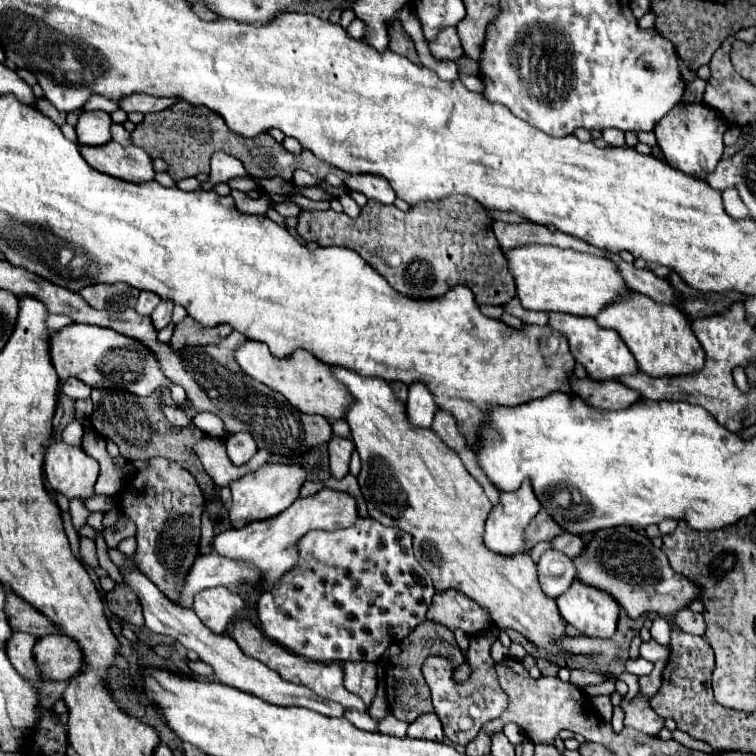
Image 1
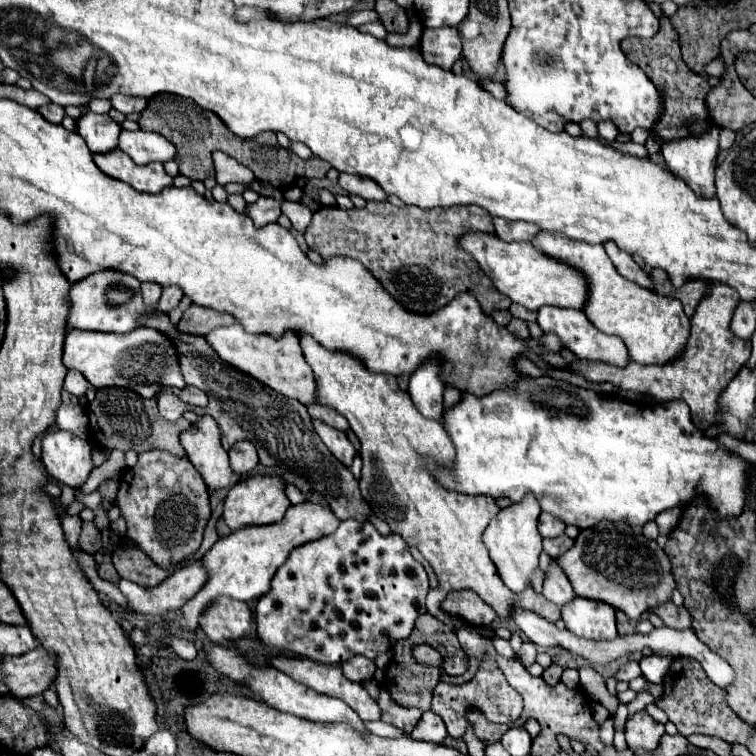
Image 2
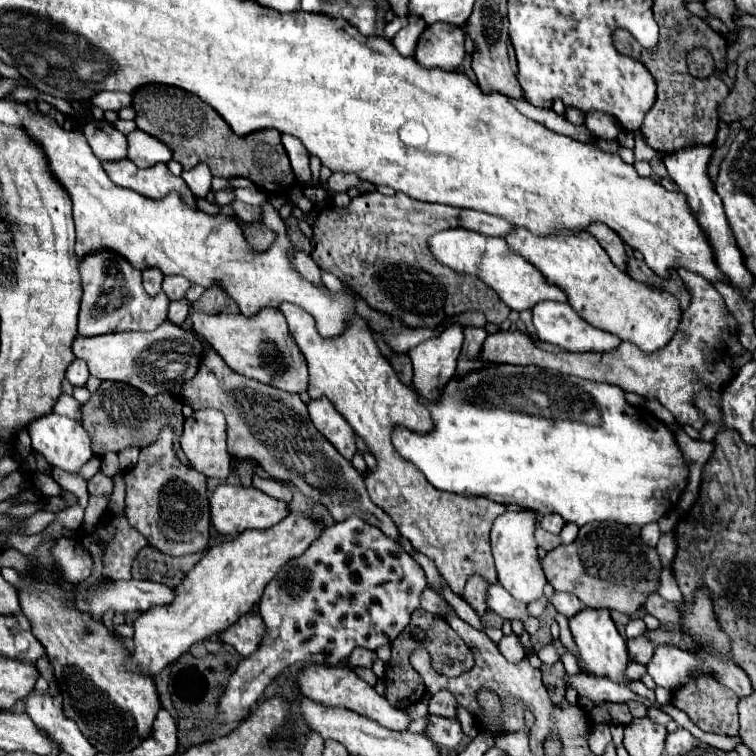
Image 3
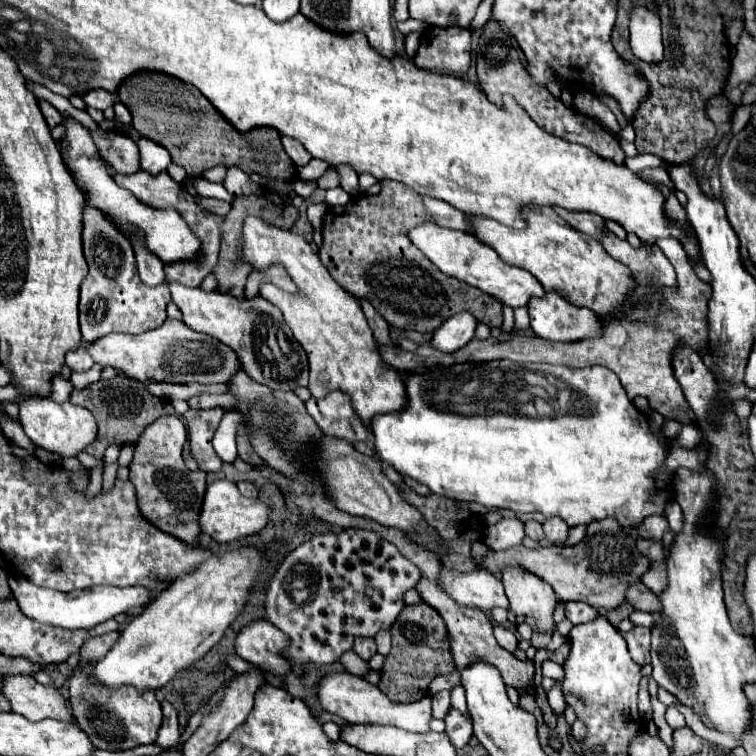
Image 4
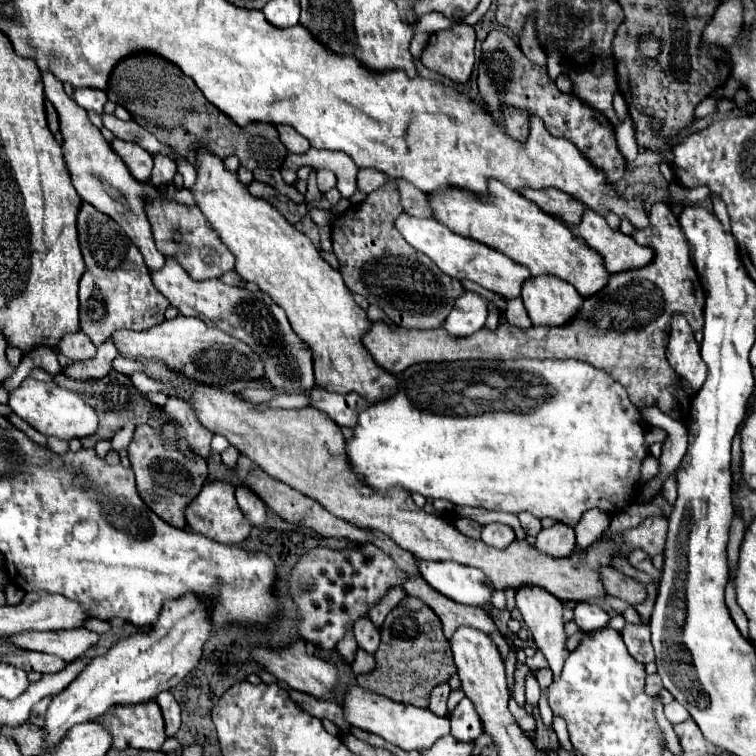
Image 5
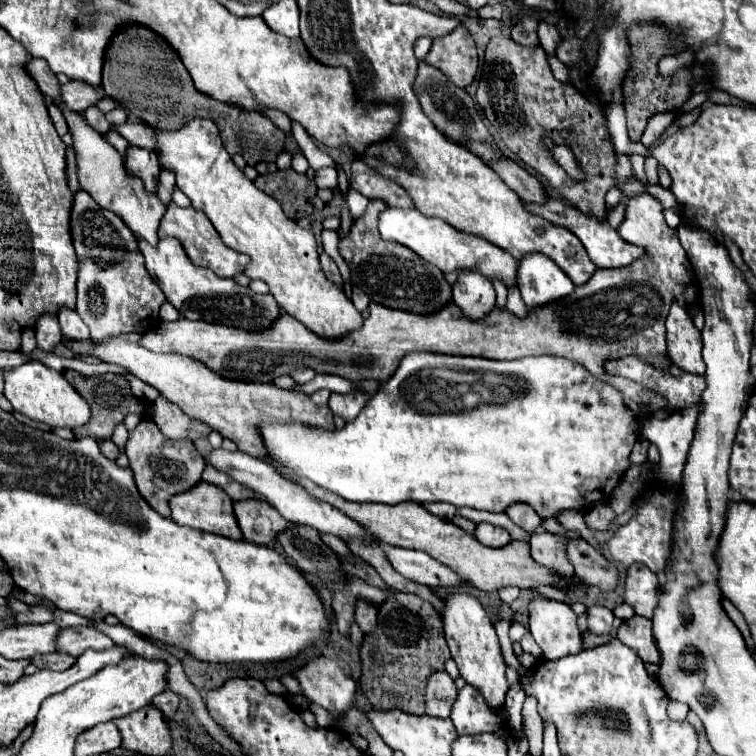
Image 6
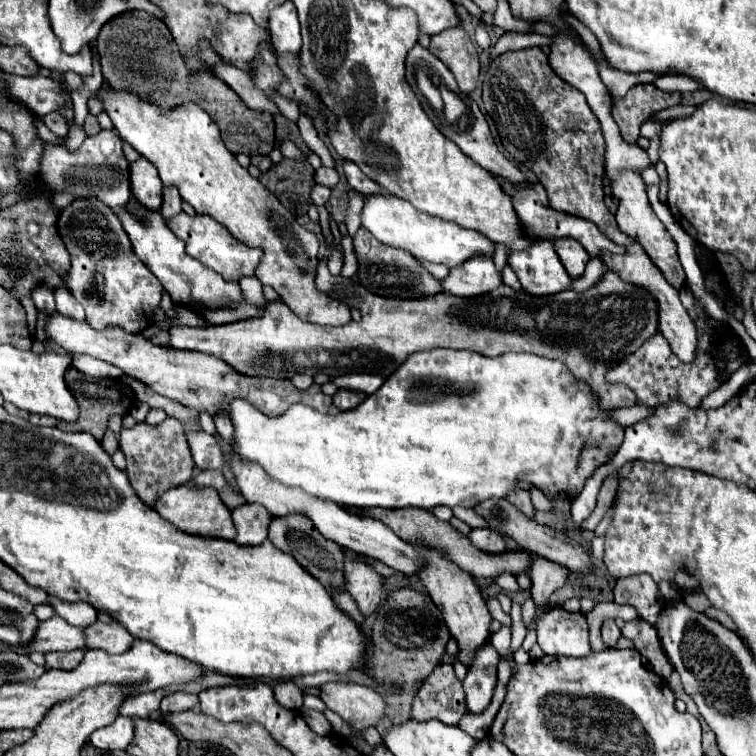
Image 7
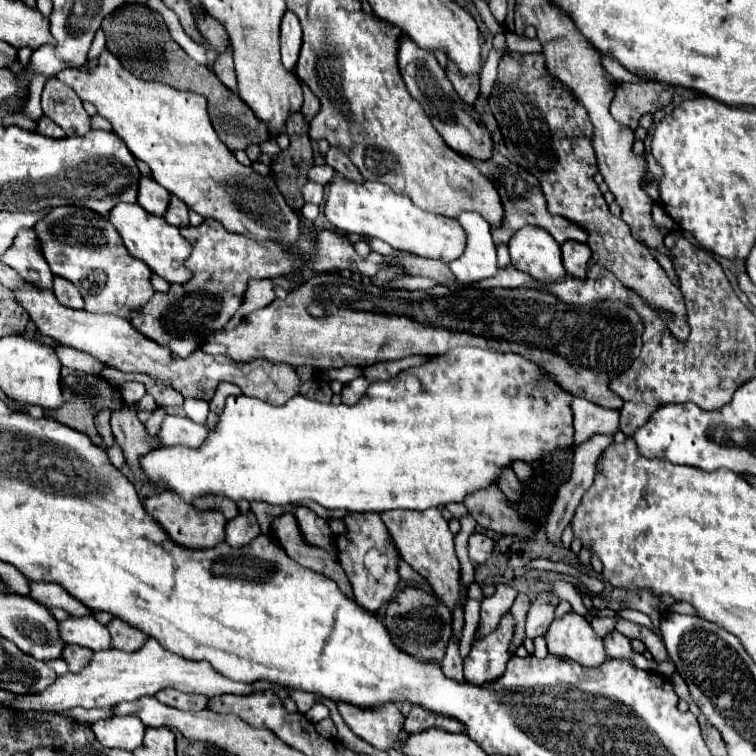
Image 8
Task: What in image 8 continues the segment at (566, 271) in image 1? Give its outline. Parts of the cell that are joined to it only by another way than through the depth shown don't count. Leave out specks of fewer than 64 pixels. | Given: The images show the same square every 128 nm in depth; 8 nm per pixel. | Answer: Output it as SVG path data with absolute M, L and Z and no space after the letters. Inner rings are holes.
M336 178L328 184L324 214L330 224L342 232L374 236L388 242L394 250L412 252L424 258L452 262L464 252L466 244L466 234L456 220L420 210L408 196L396 194L382 182L356 184L346 178Z

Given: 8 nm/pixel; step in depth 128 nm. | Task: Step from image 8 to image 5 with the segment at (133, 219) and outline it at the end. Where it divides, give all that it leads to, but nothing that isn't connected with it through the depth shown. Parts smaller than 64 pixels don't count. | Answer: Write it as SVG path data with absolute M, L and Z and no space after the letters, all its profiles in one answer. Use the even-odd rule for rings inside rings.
M166 258L164 268L150 272L154 286L170 300L182 316L194 316L204 320L212 328L220 328L226 334L250 344L258 352L266 366L266 378L274 388L286 388L290 392L312 390L314 386L314 362L308 348L290 328L286 312L264 292L250 292L246 288L234 288L222 280L192 280L176 258Z

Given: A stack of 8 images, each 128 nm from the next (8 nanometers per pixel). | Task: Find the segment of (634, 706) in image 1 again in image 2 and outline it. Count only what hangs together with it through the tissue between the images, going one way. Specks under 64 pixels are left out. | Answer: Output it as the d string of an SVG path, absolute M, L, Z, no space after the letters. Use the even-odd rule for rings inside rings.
M642 710L642 712L636 712L634 716L628 716L624 734L626 734L628 746L634 752L652 752L664 734L664 724L656 722L652 716L648 716Z

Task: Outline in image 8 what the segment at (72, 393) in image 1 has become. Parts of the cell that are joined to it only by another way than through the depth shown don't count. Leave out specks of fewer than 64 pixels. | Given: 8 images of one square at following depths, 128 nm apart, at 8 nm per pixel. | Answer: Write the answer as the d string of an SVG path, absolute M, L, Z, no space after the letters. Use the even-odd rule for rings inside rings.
M54 276L54 294L58 298L60 304L68 306L68 308L82 308L84 306L84 298L80 294L80 290L76 290L76 286L72 286L72 282Z

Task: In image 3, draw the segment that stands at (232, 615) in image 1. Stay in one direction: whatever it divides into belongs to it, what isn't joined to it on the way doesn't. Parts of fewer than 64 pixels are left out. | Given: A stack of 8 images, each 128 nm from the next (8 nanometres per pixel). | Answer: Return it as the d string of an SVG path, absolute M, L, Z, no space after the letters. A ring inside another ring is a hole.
M244 614L236 624L220 632L220 638L232 644L242 656L250 656L258 650L258 644L262 642L264 632L266 632L266 626L260 616Z

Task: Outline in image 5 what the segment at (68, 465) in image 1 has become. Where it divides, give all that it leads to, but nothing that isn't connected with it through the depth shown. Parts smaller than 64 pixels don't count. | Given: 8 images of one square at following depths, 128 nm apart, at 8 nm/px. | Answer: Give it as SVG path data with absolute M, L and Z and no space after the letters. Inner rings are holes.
M26 378L18 388L10 390L10 400L8 406L22 418L26 420L30 426L34 426L36 430L40 430L46 436L58 436L58 438L82 438L82 436L90 436L94 434L96 426L98 426L98 418L96 412L72 390L60 388L54 382L38 382L34 378Z

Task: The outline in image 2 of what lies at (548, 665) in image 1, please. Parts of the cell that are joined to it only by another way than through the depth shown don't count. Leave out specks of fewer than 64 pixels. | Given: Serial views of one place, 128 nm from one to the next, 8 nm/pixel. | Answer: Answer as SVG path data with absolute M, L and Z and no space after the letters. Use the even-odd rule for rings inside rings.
M552 664L550 668L546 668L546 670L544 670L542 678L548 682L548 686L556 686L556 684L560 684L560 676L562 676L562 672L564 672L564 668L562 668L562 666Z

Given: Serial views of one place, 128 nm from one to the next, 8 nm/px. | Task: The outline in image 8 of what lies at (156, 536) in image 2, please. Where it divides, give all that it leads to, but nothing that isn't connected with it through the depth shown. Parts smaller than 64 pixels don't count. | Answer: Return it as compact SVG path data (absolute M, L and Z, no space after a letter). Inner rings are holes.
M124 404L122 408L112 412L112 432L118 440L118 444L122 446L124 454L126 454L126 462L132 466L136 476L140 480L148 482L146 476L138 468L138 458L140 458L140 454L144 456L146 452L150 452L160 442L158 442L158 438L148 438L144 424L136 416L136 406Z

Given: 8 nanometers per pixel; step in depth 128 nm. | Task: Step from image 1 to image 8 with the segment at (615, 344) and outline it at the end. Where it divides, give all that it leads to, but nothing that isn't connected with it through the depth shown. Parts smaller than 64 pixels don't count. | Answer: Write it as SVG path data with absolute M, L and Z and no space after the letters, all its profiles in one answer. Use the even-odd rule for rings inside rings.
M524 226L520 228L512 240L508 242L510 248L510 258L512 258L512 266L516 266L522 272L528 272L532 278L540 280L540 282L558 282L566 278L566 270L562 266L562 258L560 258L560 246L556 242L552 242L552 236L536 226Z

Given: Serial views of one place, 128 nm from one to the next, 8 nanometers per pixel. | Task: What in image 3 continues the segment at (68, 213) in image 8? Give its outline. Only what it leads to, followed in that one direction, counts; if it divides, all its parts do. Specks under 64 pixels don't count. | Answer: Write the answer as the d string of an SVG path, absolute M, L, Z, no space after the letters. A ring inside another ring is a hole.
M112 250L112 254L108 256L108 252L94 252L84 256L82 264L80 264L80 274L82 274L82 306L80 306L80 316L78 316L78 334L82 336L100 336L100 334L108 334L108 332L126 332L126 330L156 330L164 320L166 320L166 312L168 312L168 296L164 292L156 294L156 296L148 296L146 290L142 288L142 276L140 270L132 268L130 262L126 258L120 258L120 254L116 254Z

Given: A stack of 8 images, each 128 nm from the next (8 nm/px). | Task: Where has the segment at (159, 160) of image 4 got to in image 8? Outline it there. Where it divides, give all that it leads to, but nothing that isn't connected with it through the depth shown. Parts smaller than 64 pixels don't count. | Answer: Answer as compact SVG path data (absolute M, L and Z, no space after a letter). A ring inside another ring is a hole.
M172 196L172 198L170 198L170 208L168 208L168 212L166 212L164 218L166 218L172 226L176 226L176 228L184 228L184 226L190 224L190 222L188 222L188 206L186 206L184 202L180 202L180 198Z

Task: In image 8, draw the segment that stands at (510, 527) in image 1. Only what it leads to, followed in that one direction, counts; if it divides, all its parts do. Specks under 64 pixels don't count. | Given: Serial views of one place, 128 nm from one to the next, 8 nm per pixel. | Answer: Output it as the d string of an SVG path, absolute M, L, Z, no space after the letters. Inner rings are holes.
M474 532L468 540L468 552L470 552L470 558L474 564L482 564L490 552L492 552L492 546L494 546L494 540L484 536L484 534L478 534ZM574 610L552 622L546 632L546 640L550 654L572 658L586 668L602 666L602 662L608 658L604 640L592 630L590 622Z

